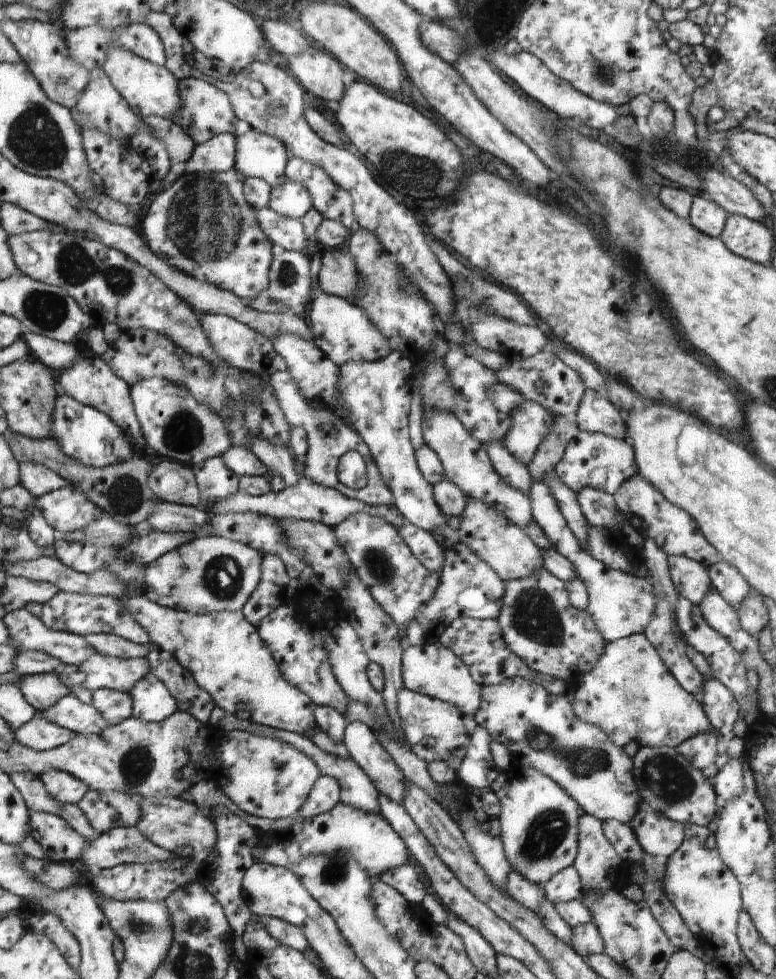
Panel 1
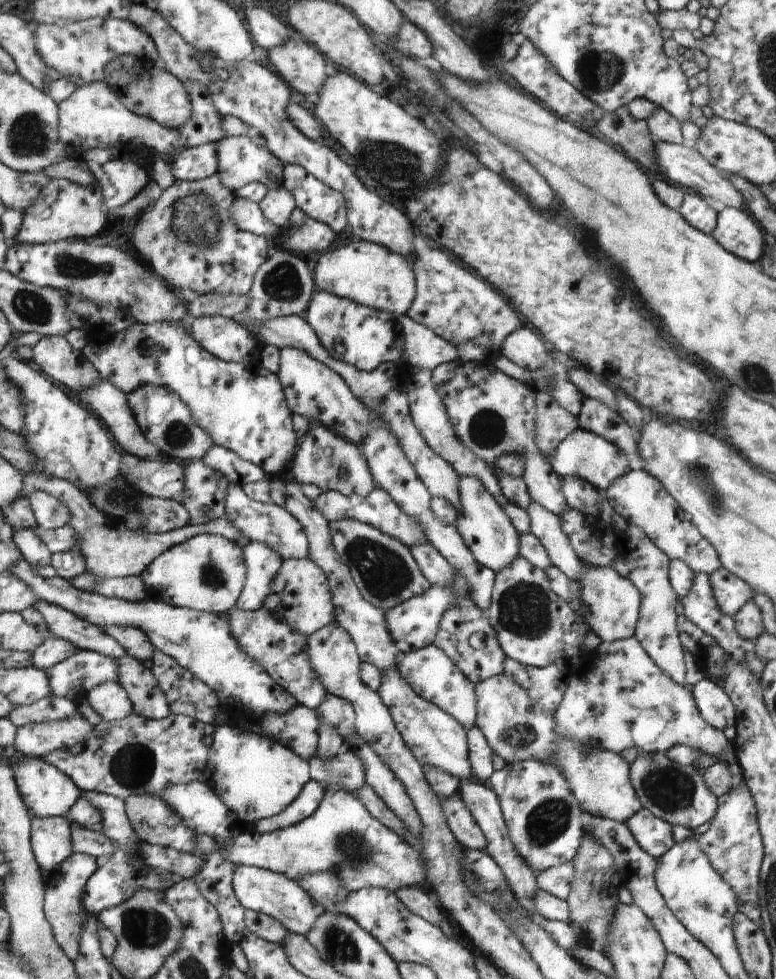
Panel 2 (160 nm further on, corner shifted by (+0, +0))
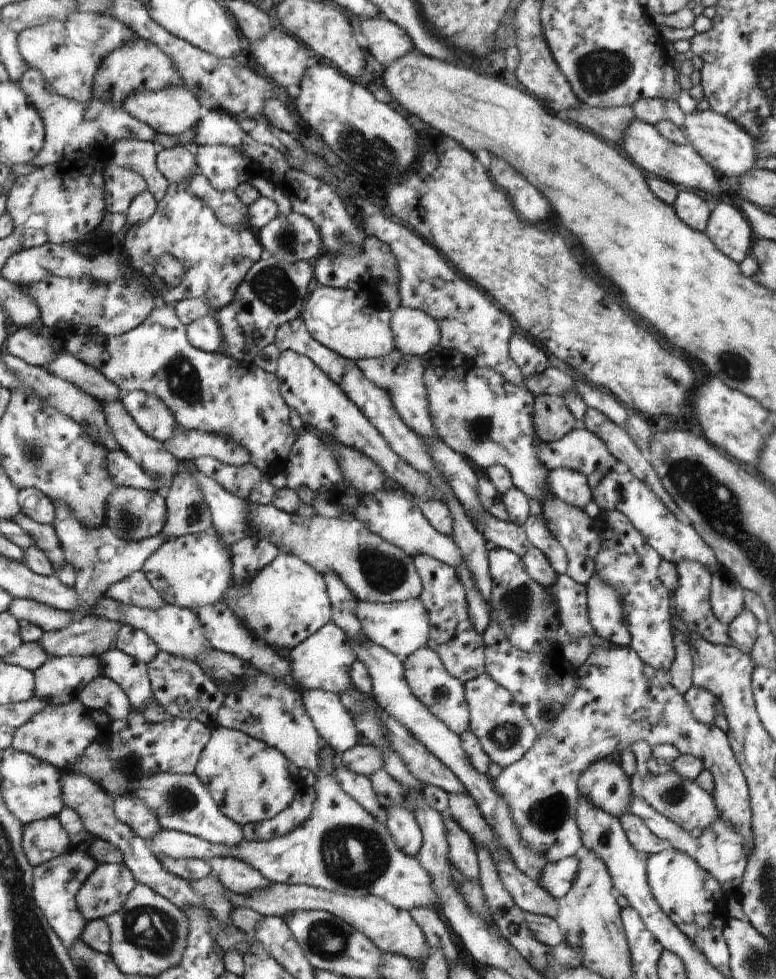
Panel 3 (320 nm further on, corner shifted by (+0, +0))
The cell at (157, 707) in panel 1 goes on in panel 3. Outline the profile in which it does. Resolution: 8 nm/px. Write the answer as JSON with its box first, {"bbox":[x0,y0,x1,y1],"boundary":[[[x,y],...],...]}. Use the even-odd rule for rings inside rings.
{"bbox":[99,646,156,710],"boundary":[[[116,646],[99,657],[101,672],[110,677],[125,693],[132,708],[141,710],[156,703],[151,691],[150,669],[147,663],[132,658]]]}

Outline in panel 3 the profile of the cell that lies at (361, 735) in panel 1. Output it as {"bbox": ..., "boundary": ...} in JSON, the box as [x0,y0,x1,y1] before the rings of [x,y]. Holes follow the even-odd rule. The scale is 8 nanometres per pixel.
{"bbox":[385,806,423,857],"boundary":[[[393,806],[386,809],[385,825],[394,836],[397,846],[406,854],[416,857],[423,843],[423,834],[415,819],[415,814],[408,809]]]}

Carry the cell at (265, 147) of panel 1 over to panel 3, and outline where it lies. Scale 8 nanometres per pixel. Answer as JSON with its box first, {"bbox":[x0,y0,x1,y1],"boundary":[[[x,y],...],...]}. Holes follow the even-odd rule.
{"bbox":[194,145,252,191],"boundary":[[[202,145],[194,151],[198,160],[197,173],[202,173],[217,191],[234,191],[240,184],[246,183],[250,178],[248,175],[248,164],[252,158],[238,152],[234,147],[226,145]]]}

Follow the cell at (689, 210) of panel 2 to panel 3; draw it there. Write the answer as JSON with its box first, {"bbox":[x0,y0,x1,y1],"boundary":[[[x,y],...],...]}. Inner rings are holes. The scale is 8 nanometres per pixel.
{"bbox":[673,190,711,231],"boundary":[[[688,190],[678,191],[673,209],[678,218],[695,231],[704,231],[711,215],[708,202],[696,192]]]}

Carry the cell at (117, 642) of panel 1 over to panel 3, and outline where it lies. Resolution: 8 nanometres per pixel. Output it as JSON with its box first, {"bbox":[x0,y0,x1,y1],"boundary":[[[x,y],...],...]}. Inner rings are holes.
{"bbox":[7,599,74,631],"boundary":[[[14,599],[7,610],[16,620],[27,620],[44,631],[63,629],[74,619],[68,611],[61,611],[30,599]]]}

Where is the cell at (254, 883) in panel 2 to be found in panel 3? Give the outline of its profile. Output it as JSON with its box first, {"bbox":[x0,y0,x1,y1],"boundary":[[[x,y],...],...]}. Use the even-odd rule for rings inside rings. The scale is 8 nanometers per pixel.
{"bbox":[208,857,269,895],"boundary":[[[214,857],[208,861],[213,874],[228,891],[247,895],[266,888],[269,880],[249,864],[234,857]]]}

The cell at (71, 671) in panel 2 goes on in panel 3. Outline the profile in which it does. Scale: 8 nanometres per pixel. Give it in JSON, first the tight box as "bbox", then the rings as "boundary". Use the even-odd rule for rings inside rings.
{"bbox":[35,657,101,705],"boundary":[[[51,657],[35,671],[35,696],[45,701],[46,705],[59,705],[76,700],[82,687],[85,687],[101,672],[99,657]]]}

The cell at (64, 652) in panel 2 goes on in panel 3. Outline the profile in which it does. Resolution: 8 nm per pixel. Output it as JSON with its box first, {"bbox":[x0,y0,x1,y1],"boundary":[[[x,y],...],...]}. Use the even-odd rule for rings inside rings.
{"bbox":[39,614,121,657],"boundary":[[[94,614],[55,631],[43,631],[39,643],[51,657],[100,657],[116,646],[121,623]]]}

